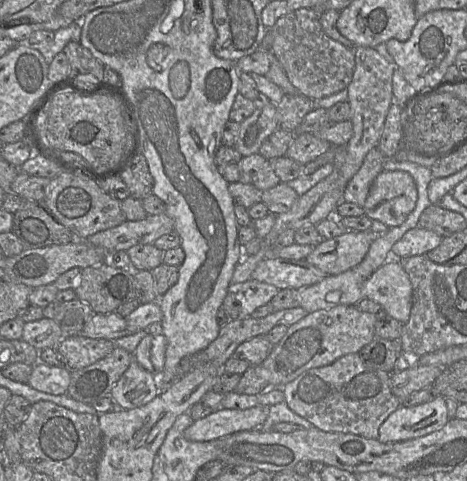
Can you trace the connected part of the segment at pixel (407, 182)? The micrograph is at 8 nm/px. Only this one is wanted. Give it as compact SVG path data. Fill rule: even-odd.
M382 170L370 187L365 215L387 227L402 225L414 210L418 198L415 180L405 171Z

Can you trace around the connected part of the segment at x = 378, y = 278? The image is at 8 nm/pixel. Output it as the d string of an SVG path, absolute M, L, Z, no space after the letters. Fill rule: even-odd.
M390 259L362 285L363 298L383 307L388 316L405 324L412 306L412 285L400 261Z

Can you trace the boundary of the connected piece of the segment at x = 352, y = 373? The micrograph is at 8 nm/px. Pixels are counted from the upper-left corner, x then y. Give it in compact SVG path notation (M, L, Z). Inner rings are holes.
M351 353L329 365L303 372L295 380L286 384L282 391L287 405L316 428L326 432L355 434L364 438L378 439L381 424L400 407L400 400L391 391L390 377L391 374L388 372L367 366L359 353Z

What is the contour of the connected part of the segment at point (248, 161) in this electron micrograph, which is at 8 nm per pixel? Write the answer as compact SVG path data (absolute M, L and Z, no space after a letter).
M260 153L244 156L240 163L241 181L252 184L257 189L265 191L280 183L270 160Z

